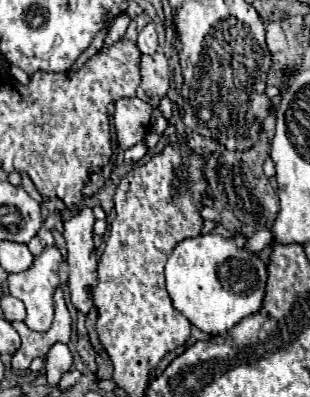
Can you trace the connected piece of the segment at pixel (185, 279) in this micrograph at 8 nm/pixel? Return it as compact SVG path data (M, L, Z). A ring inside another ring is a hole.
M200 234L196 238L182 240L170 254L164 268L164 276L166 276L166 290L172 298L174 308L180 314L184 314L190 320L190 324L194 324L196 328L200 328L210 336L226 334L242 318L258 312L266 288L266 264L258 256L244 250L242 236L224 238L218 234Z

